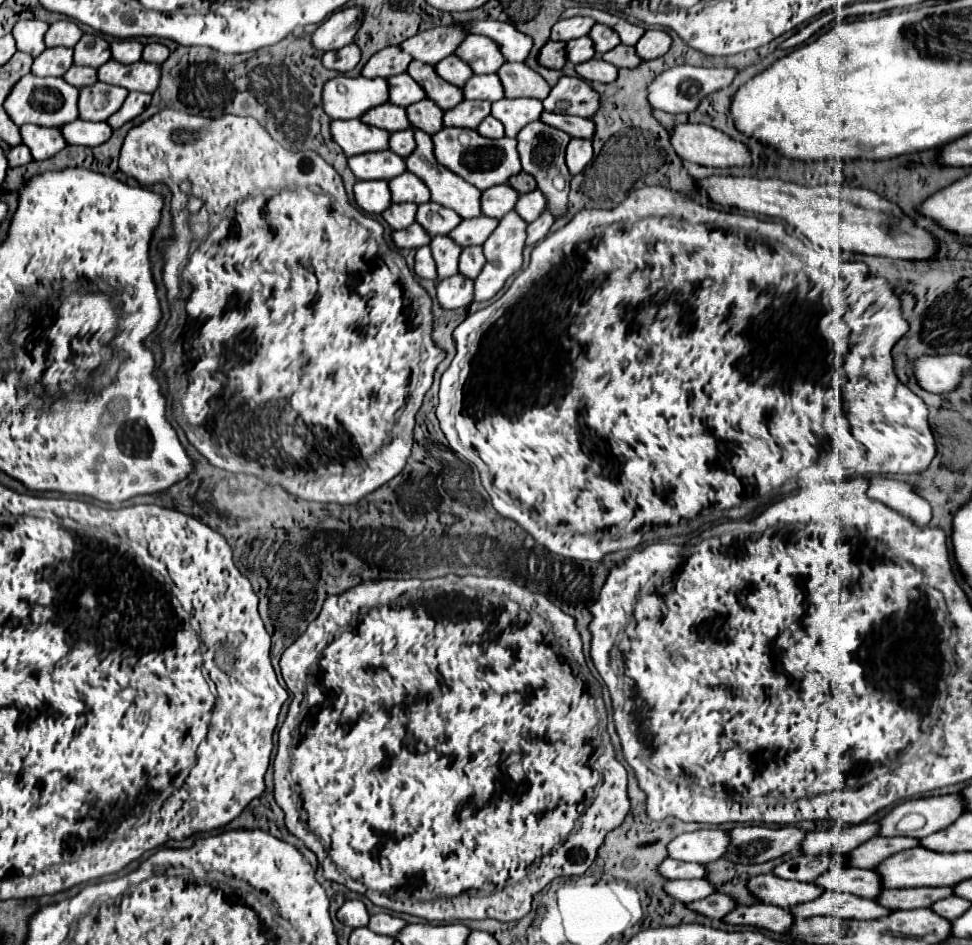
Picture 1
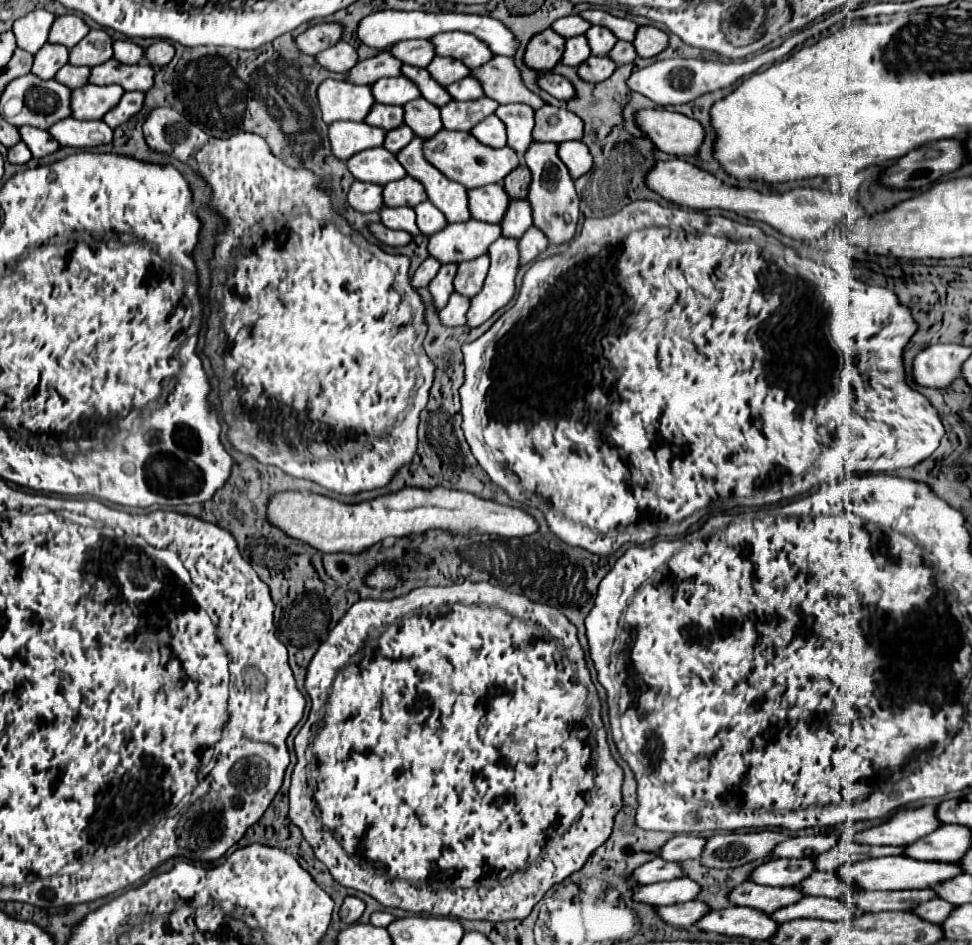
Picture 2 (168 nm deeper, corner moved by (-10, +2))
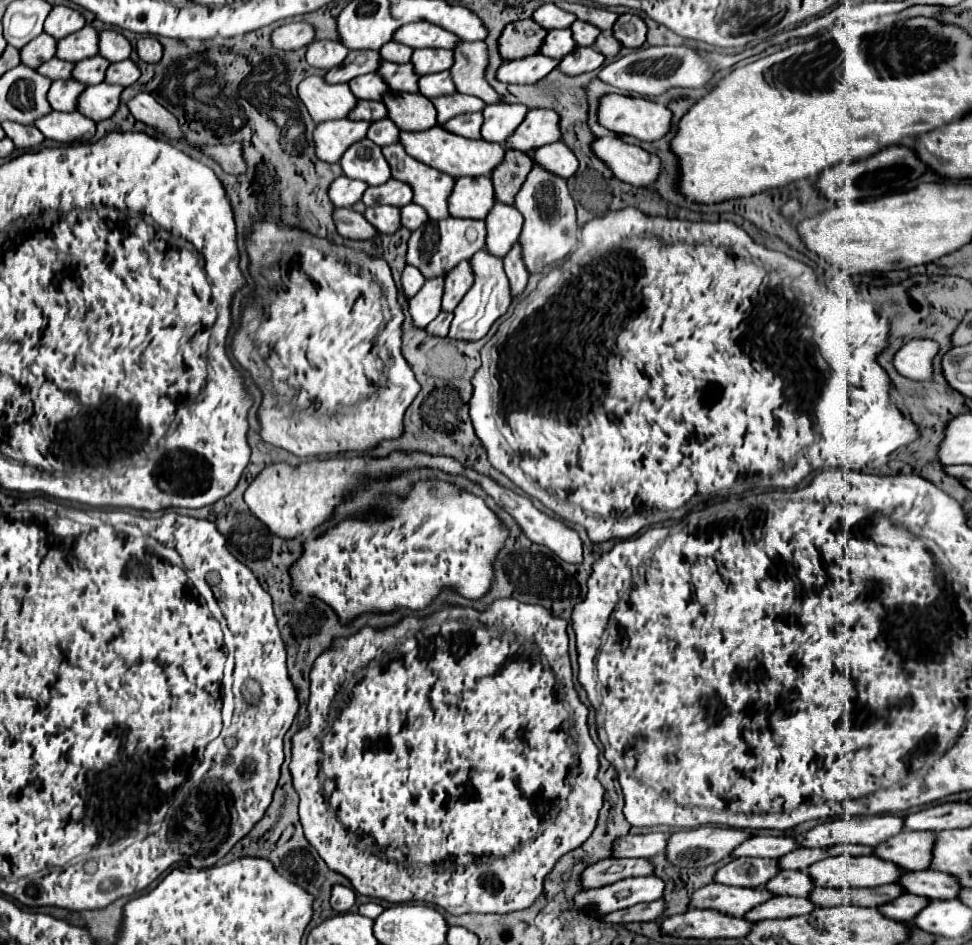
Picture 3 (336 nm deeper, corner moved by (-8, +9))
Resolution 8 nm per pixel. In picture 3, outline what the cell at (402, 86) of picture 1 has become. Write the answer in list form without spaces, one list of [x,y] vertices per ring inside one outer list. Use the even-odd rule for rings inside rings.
[[[363,74],[363,76],[357,76],[349,82],[353,94],[359,98],[359,100],[381,100],[387,92],[389,92],[389,86],[387,82],[377,74]]]

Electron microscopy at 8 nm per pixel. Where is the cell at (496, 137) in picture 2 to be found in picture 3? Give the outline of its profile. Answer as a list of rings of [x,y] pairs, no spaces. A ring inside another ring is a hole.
[[[473,112],[473,114],[461,114],[457,118],[451,118],[443,128],[453,134],[461,134],[465,138],[481,138],[481,122],[485,122],[483,114]]]

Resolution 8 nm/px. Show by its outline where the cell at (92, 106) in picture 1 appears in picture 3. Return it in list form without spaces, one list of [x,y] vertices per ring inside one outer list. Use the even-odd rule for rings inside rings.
[[[73,78],[65,82],[53,82],[49,90],[49,104],[59,112],[77,112],[77,98],[85,88],[87,86],[81,86],[81,82],[73,82]]]

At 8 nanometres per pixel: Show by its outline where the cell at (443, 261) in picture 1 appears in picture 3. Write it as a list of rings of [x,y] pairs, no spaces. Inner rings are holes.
[[[429,278],[423,288],[409,300],[409,312],[415,326],[425,328],[439,314],[443,284],[445,278]]]

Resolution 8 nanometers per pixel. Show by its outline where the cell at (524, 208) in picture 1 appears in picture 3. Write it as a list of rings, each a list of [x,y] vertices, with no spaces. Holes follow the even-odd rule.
[[[495,202],[493,210],[485,218],[487,224],[487,250],[495,256],[505,256],[521,234],[521,214],[515,206]]]

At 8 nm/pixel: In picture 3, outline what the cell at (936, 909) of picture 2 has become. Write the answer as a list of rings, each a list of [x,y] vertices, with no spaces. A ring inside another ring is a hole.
[[[905,892],[905,894],[901,894],[901,898],[895,898],[893,902],[881,906],[879,910],[887,918],[911,924],[913,918],[915,918],[915,914],[919,914],[919,910],[923,910],[927,904],[929,904],[929,900],[925,900],[923,896],[913,896],[913,894]]]

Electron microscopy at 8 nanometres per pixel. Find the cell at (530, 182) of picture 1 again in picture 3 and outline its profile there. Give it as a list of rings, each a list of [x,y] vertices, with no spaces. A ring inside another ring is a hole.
[[[507,150],[503,162],[493,170],[491,176],[495,186],[495,198],[505,204],[513,204],[513,198],[525,182],[531,166],[533,160],[527,154],[521,154],[519,150]]]

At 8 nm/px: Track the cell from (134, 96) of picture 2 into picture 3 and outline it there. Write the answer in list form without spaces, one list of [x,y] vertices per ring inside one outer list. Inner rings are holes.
[[[107,82],[87,86],[87,90],[79,98],[77,110],[95,122],[107,120],[117,112],[123,90],[123,86],[111,86]]]

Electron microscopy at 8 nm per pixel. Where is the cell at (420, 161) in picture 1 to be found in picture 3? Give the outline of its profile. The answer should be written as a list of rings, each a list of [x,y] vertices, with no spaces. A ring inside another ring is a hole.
[[[401,144],[383,146],[383,156],[391,166],[393,178],[407,182],[413,188],[413,202],[423,206],[431,220],[449,218],[449,194],[455,178],[411,158]]]

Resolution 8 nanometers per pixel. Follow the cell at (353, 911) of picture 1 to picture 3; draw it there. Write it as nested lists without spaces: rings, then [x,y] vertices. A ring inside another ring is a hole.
[[[333,886],[331,906],[337,912],[349,912],[355,906],[355,892],[351,888],[347,888],[347,886]]]

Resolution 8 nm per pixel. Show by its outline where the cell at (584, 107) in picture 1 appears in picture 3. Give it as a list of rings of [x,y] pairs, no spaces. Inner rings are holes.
[[[543,54],[527,56],[521,60],[505,60],[497,72],[497,78],[507,84],[533,84],[545,78],[545,74],[549,74],[555,66],[557,60]]]

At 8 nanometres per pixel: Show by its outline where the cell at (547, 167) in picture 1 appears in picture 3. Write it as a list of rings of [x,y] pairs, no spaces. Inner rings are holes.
[[[535,162],[525,184],[517,192],[515,208],[525,218],[519,242],[523,246],[523,260],[529,272],[543,272],[543,268],[563,260],[577,244],[579,226],[575,220],[575,202],[569,194],[565,178],[557,178],[555,174],[549,174],[549,170],[541,170]]]

